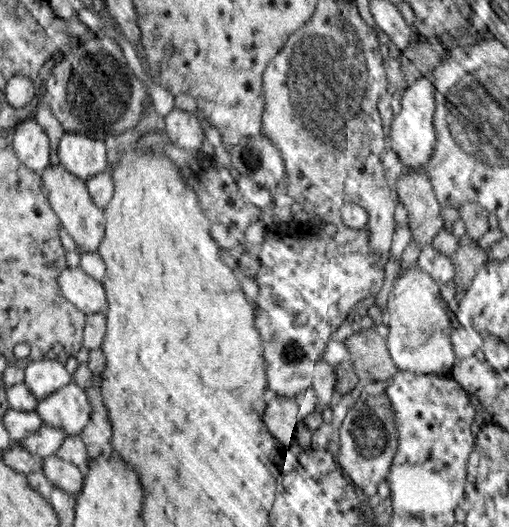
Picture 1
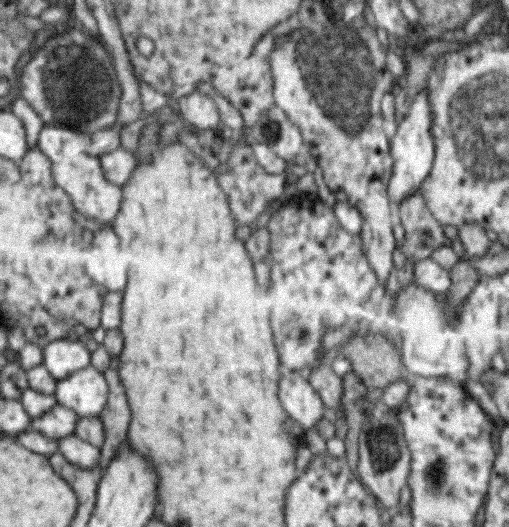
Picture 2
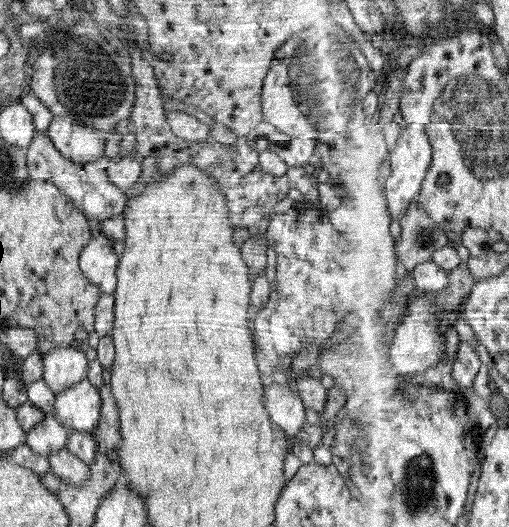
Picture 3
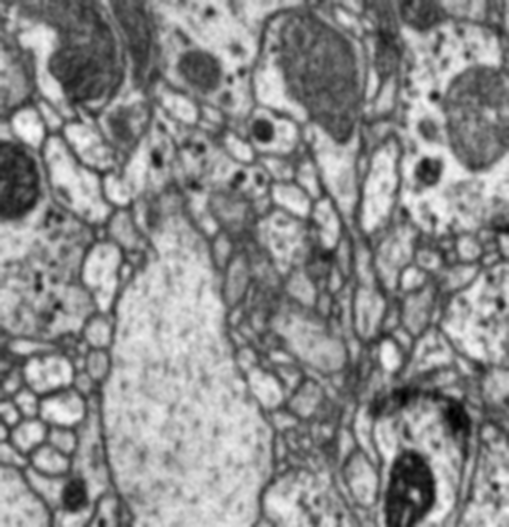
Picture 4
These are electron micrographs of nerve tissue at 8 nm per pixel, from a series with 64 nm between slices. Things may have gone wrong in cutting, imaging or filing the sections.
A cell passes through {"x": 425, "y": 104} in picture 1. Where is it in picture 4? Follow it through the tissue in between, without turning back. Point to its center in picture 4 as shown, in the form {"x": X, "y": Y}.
{"x": 379, "y": 191}

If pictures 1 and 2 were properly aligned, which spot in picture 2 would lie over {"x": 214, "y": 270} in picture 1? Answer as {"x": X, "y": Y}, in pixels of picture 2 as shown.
{"x": 230, "y": 241}

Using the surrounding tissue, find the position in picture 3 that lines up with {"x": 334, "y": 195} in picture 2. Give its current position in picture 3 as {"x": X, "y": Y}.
{"x": 339, "y": 202}

